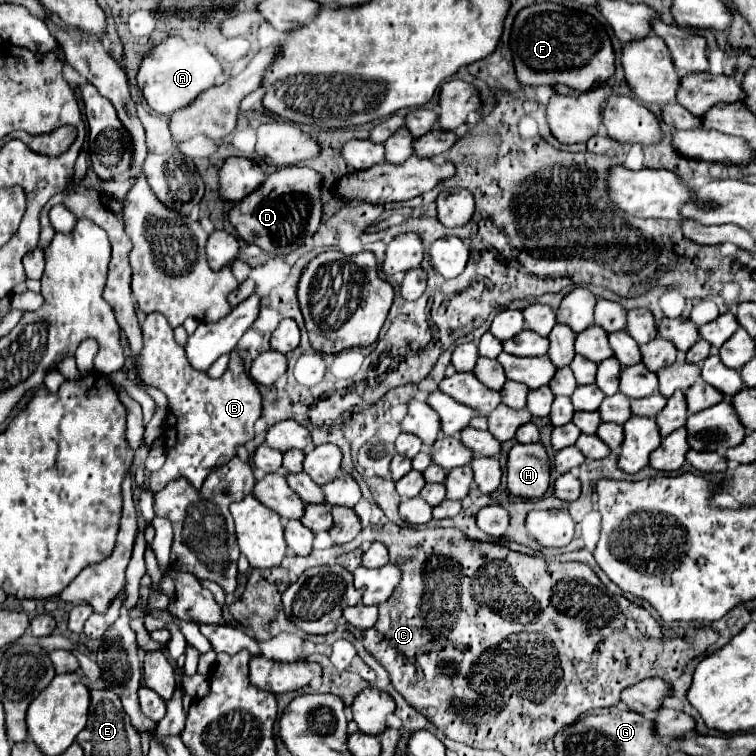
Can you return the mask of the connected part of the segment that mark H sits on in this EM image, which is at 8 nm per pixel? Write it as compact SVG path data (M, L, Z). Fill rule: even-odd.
M515 444L507 460L507 488L513 496L539 498L549 488L549 456L543 444Z

